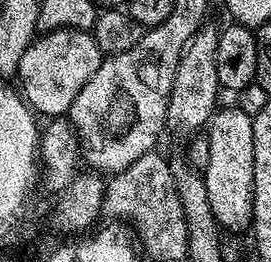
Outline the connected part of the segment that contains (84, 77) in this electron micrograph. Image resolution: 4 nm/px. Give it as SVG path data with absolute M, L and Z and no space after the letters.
M77 29L48 31L32 38L27 44L17 68L18 90L27 106L40 116L66 116L70 112L77 93L85 89L89 77L97 73L104 58L103 52L98 48L97 41L90 31L78 31Z

